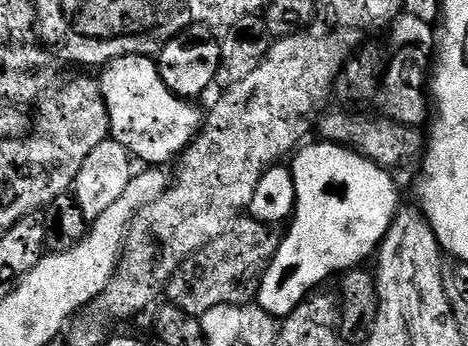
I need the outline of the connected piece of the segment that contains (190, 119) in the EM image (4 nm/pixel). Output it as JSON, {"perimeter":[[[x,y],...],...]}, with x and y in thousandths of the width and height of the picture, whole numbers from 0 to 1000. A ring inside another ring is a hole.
{"perimeter":[[[267,159],[239,173],[218,199],[212,228],[220,260],[222,292],[229,295],[235,396],[271,431],[282,454],[314,480],[348,480],[387,448],[406,410],[421,393],[436,355],[434,324],[412,306],[410,292],[382,280],[355,249],[338,205],[333,176],[318,162]]]}

